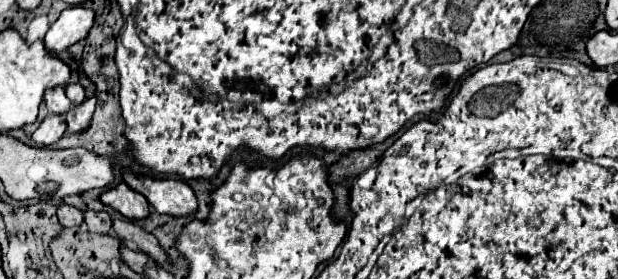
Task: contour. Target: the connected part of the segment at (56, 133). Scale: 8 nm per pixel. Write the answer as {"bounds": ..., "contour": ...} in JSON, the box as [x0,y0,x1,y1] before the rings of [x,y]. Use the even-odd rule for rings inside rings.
{"bounds":[33,115,67,145],"contour":[[[47,115],[41,123],[39,123],[39,127],[33,131],[33,141],[35,143],[41,143],[41,145],[51,145],[51,143],[55,143],[55,141],[59,141],[61,139],[61,135],[65,133],[65,129],[67,129],[67,125],[65,125],[65,119],[61,117],[61,115]]]}

